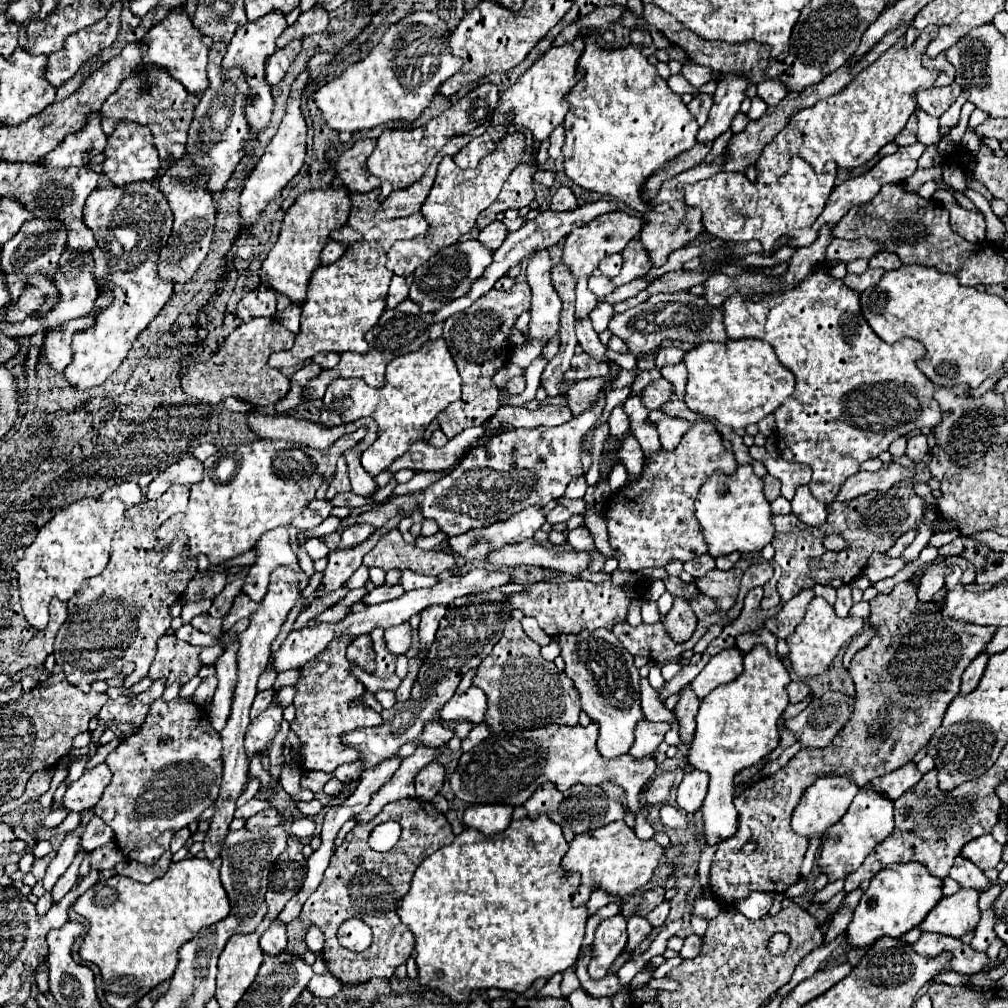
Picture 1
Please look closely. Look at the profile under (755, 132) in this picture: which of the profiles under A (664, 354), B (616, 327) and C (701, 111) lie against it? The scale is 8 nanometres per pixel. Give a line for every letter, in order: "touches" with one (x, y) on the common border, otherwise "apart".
A: apart
B: apart
C: apart

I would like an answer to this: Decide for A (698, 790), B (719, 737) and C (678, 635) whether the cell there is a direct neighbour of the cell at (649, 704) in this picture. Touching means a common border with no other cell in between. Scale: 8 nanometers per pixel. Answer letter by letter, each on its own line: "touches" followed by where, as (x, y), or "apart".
A: apart
B: apart
C: apart

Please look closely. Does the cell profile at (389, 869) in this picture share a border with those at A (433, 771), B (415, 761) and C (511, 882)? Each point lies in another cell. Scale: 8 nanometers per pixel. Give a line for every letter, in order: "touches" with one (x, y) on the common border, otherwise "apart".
A: touches (422, 800)
B: touches (384, 806)
C: touches (408, 891)

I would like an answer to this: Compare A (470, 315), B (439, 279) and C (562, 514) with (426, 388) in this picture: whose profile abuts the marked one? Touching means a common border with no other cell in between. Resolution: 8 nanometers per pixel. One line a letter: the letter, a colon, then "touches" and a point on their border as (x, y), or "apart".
A: touches (458, 373)
B: apart
C: apart

